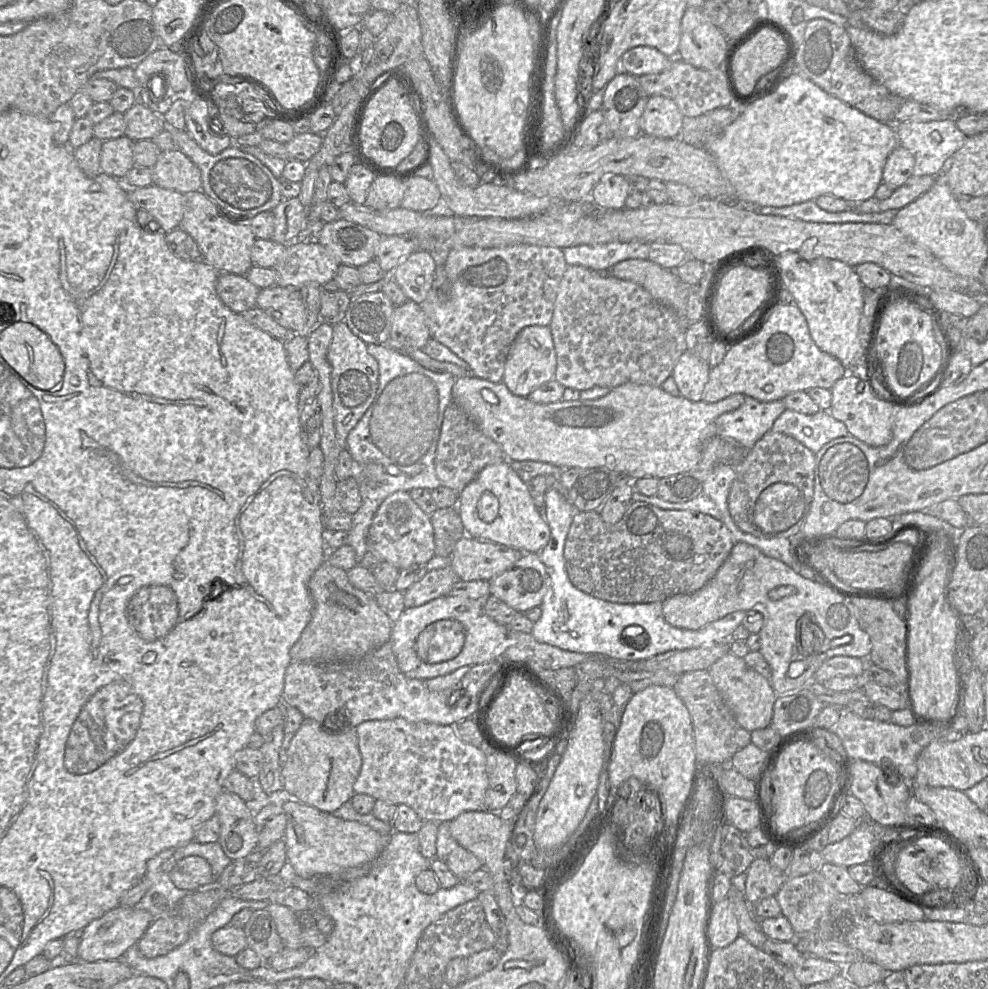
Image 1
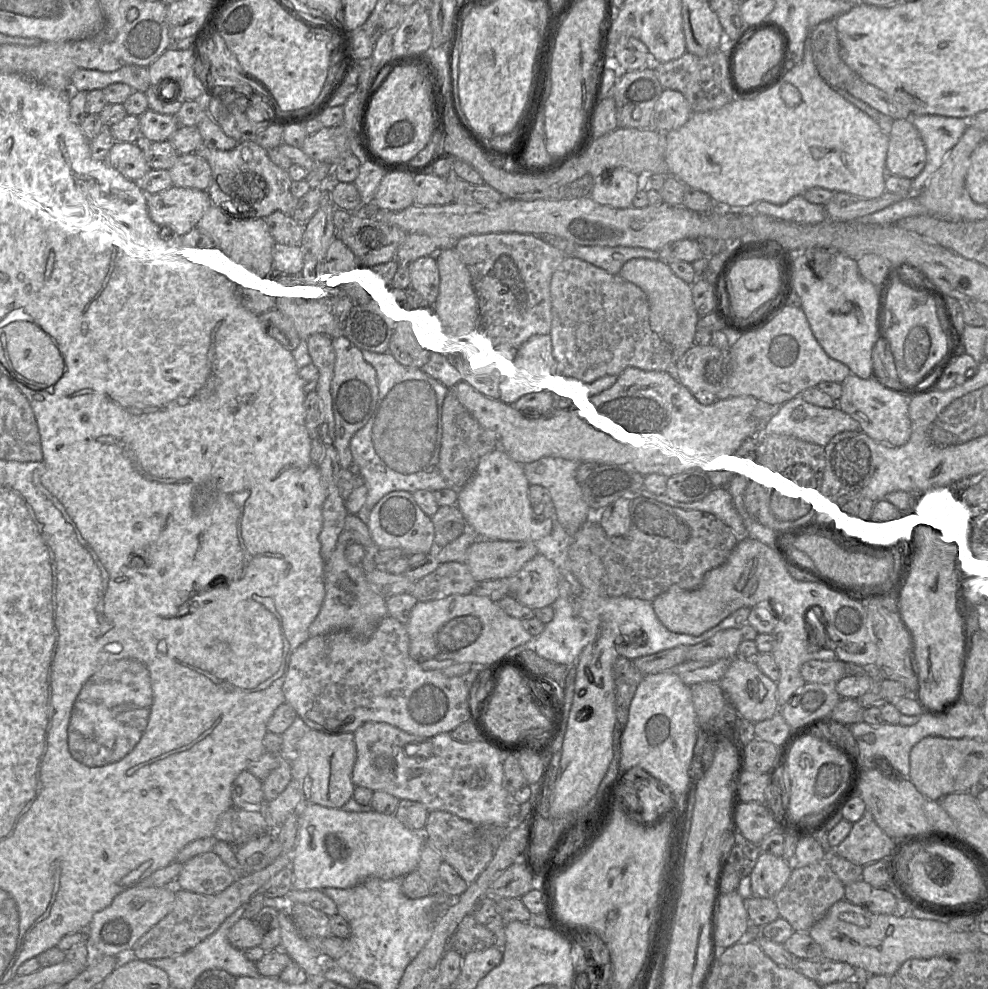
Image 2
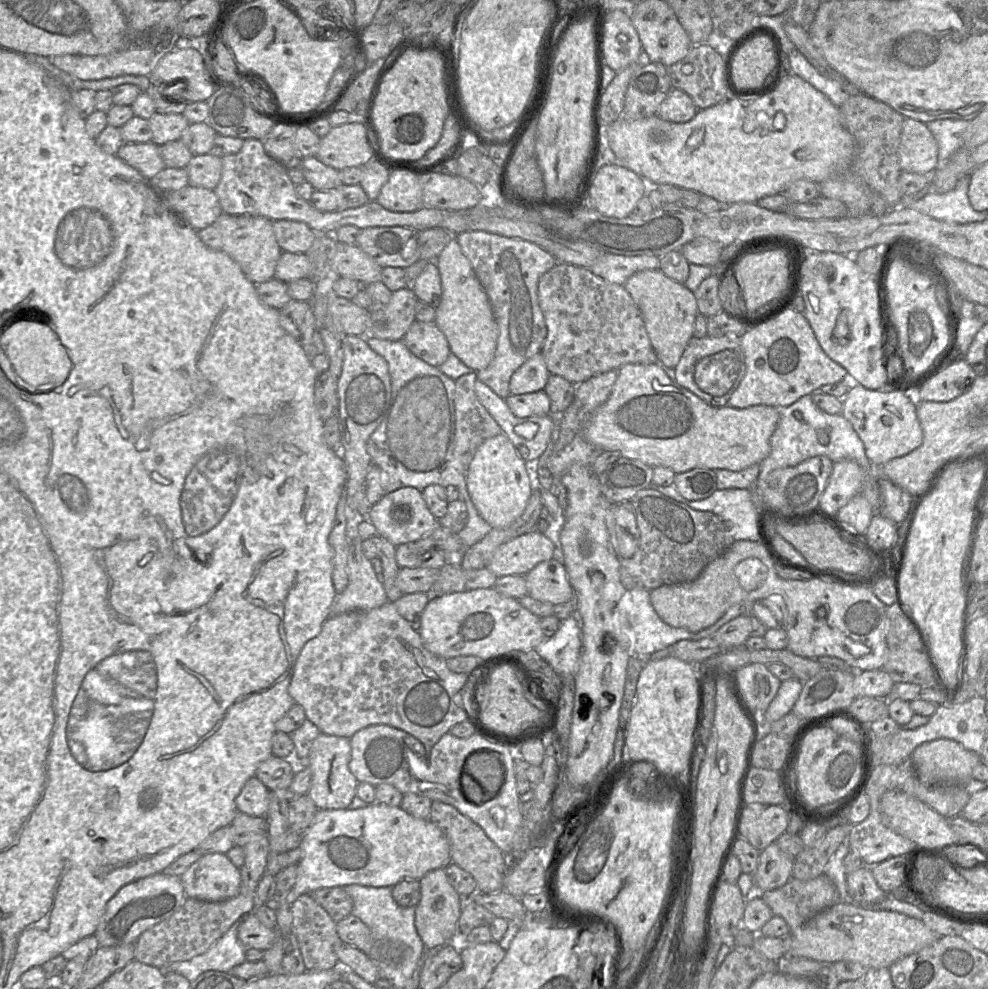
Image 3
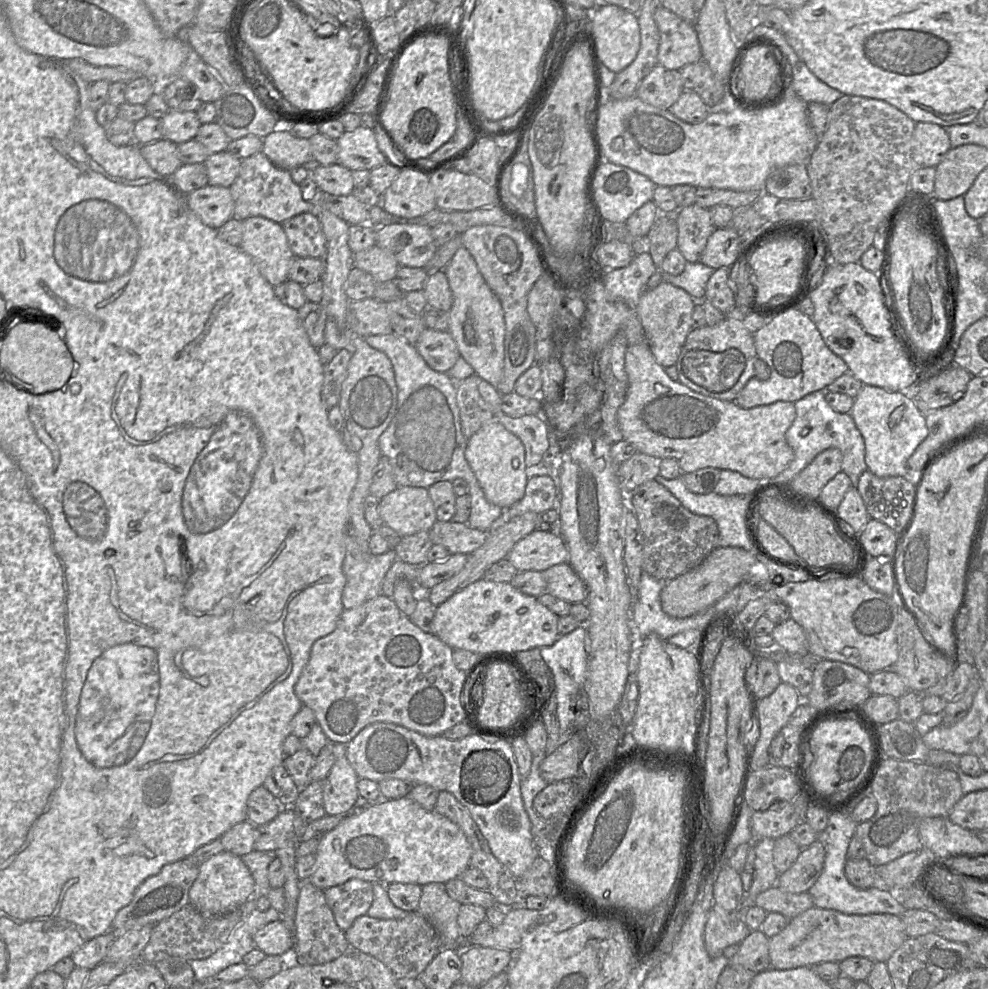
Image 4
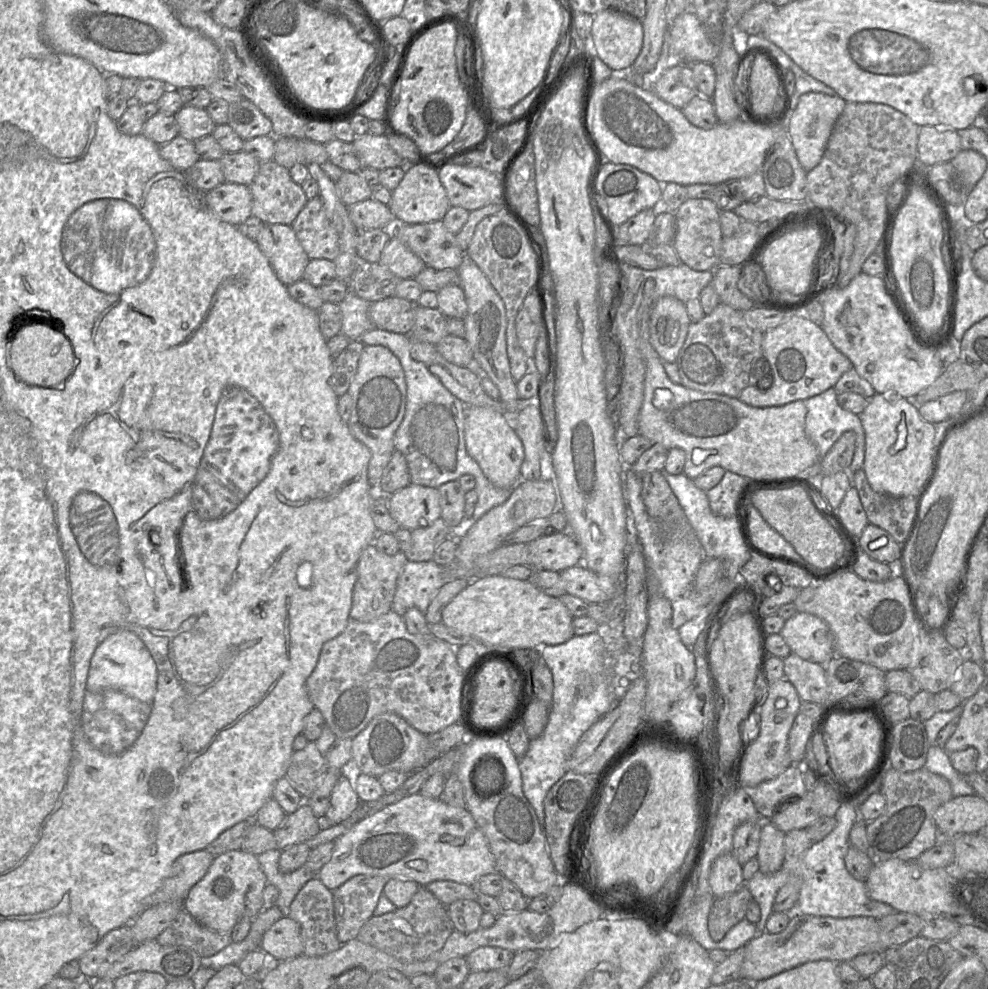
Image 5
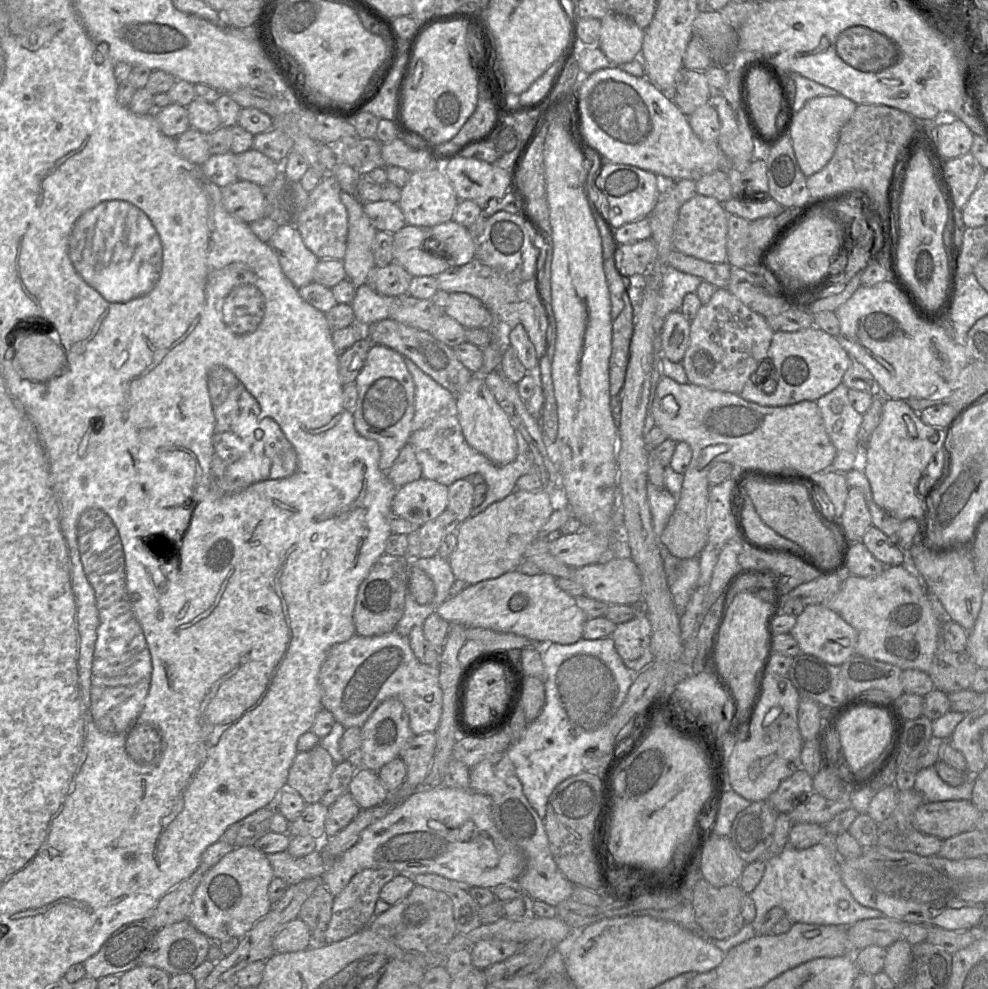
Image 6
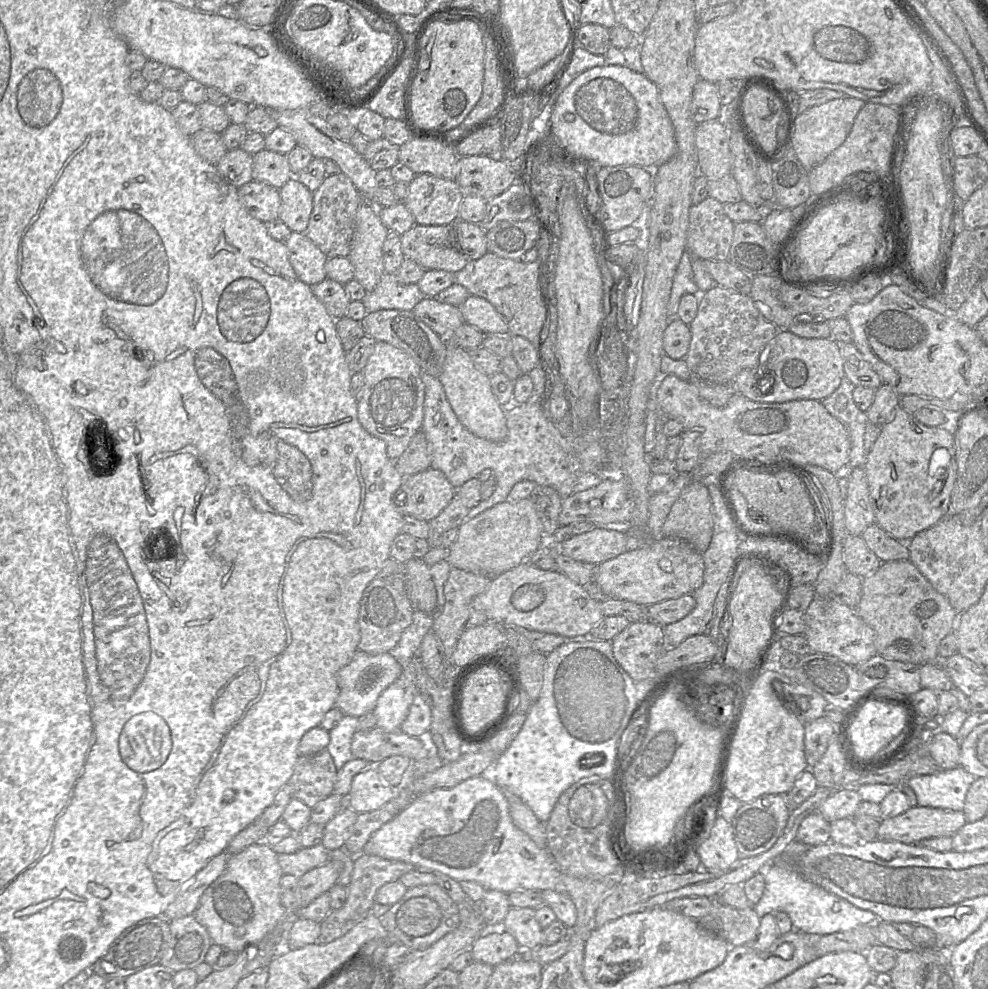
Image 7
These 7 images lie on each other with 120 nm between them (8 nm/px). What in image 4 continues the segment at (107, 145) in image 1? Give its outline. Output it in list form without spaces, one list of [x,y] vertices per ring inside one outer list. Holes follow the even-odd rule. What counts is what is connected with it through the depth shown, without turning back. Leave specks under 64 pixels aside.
[[[167,139],[140,145],[140,152],[151,168],[163,177],[170,177],[182,165],[177,144]]]

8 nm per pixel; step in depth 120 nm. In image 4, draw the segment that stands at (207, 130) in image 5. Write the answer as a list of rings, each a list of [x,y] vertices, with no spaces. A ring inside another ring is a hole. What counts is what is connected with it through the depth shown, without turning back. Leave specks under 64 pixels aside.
[[[169,110],[160,121],[163,135],[161,139],[167,139],[176,144],[195,138],[202,124],[195,111]]]

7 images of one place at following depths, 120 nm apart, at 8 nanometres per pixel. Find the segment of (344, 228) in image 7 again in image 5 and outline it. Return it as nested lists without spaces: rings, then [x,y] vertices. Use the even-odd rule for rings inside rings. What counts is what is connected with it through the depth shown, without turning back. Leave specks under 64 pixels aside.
[[[319,196],[307,201],[292,222],[291,227],[310,259],[328,259],[333,261],[339,254],[339,235],[327,217]]]

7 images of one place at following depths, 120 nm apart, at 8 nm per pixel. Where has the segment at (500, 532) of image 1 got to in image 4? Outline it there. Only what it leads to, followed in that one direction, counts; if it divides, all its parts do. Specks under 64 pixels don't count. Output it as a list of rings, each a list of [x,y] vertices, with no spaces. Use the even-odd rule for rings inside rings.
[[[488,422],[468,439],[465,458],[489,502],[506,509],[523,498],[528,480],[525,448],[500,422]]]

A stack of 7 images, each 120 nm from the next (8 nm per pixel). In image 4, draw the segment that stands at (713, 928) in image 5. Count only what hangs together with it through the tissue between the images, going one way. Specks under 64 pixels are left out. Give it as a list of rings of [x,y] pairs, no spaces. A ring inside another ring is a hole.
[[[773,886],[760,893],[754,903],[767,913],[780,913],[788,920],[814,907],[812,896],[806,892],[794,894]]]

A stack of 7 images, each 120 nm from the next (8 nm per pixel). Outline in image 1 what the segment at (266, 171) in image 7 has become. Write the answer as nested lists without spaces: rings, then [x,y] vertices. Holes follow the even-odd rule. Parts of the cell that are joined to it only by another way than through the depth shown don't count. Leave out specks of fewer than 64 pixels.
[[[179,149],[161,151],[152,175],[153,184],[183,194],[202,188],[200,169]]]

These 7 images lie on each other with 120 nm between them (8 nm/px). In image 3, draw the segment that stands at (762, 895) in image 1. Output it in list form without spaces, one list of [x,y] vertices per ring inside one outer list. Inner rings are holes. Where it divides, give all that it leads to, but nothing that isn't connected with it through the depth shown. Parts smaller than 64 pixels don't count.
[[[774,842],[760,851],[758,866],[753,874],[753,881],[759,892],[785,885],[792,877],[794,859],[781,851]]]

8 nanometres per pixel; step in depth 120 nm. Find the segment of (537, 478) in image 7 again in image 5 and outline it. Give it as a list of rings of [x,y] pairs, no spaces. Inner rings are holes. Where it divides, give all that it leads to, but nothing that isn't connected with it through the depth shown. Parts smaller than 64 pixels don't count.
[[[377,328],[365,332],[360,341],[364,345],[379,345],[389,349],[400,361],[403,368],[407,386],[406,409],[404,418],[395,432],[394,447],[400,451],[407,462],[410,484],[438,488],[449,481],[458,480],[462,475],[470,474],[475,478],[475,490],[478,494],[478,501],[474,509],[472,520],[479,520],[492,508],[506,502],[512,494],[514,487],[502,489],[495,487],[484,475],[478,463],[466,451],[464,438],[464,417],[465,405],[455,397],[442,383],[434,376],[425,364],[416,361],[410,353],[411,338],[407,334],[393,333]]]

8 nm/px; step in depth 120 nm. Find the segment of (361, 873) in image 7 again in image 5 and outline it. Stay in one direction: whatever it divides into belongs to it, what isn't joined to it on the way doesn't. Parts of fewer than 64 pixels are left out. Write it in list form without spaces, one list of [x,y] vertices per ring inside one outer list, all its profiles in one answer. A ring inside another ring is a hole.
[[[355,875],[332,891],[337,938],[341,944],[357,938],[362,926],[373,916],[390,878]]]

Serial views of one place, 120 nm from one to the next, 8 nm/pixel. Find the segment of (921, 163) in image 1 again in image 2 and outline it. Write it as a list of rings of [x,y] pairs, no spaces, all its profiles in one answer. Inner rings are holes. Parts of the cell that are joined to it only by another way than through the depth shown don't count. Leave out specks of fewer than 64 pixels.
[[[931,114],[913,115],[910,119],[918,129],[927,150],[924,169],[912,179],[911,193],[920,193],[947,154],[959,142],[968,127],[968,120]]]

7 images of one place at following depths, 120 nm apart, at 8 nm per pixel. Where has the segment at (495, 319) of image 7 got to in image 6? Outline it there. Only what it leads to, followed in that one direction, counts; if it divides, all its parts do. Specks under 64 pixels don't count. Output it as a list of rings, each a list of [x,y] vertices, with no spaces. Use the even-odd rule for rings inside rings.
[[[450,293],[443,311],[465,328],[487,329],[493,322],[492,314],[483,303],[467,293]]]

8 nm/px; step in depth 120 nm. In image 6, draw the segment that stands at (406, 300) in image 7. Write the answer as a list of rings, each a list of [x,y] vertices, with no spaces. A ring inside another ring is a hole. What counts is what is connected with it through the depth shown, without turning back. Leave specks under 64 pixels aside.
[[[367,284],[357,286],[351,302],[355,324],[364,329],[373,323],[387,319],[391,313],[392,302],[394,297],[381,295]]]

